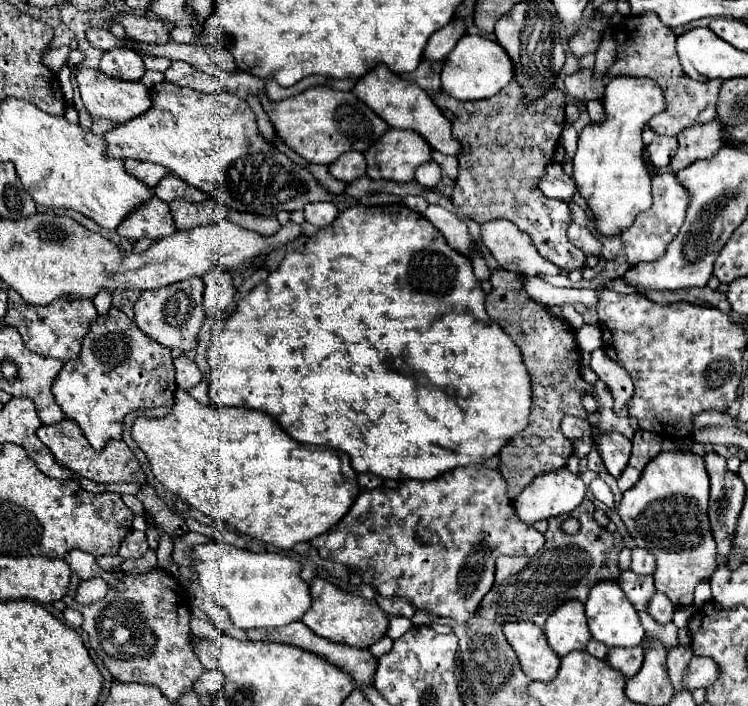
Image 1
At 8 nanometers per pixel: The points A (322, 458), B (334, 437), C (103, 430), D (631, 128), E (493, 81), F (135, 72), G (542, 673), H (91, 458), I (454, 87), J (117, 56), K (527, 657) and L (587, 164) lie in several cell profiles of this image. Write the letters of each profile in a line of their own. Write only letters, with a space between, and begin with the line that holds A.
A
B
C
D L
E I
F J
G K
H

